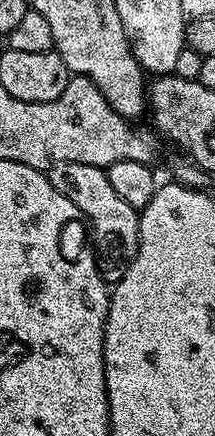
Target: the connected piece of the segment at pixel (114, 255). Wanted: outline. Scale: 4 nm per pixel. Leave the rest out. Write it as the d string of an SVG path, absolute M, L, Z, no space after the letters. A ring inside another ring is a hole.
M66 162L53 164L46 172L50 186L58 190L83 214L87 227L92 227L90 247L96 258L96 268L108 282L115 282L124 277L126 271L136 257L140 245L140 213L130 206L130 202L122 202L118 193L110 186L107 171L98 166L90 166L82 162Z

